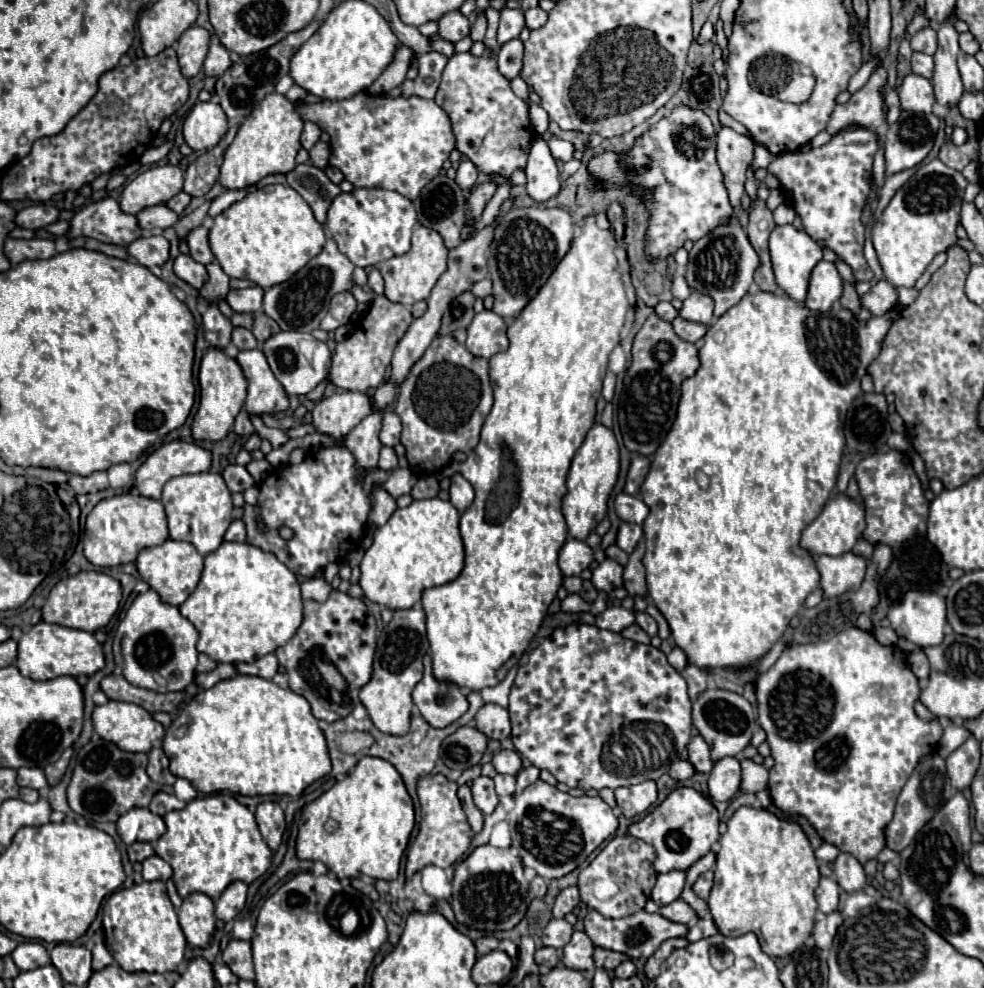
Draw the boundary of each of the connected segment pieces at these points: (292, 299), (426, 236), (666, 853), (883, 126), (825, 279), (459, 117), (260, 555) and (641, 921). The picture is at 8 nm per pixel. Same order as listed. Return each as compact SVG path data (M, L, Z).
M328 238L322 252L318 256L314 256L300 272L296 272L290 280L276 284L264 292L262 310L268 318L276 320L282 330L312 332L320 326L320 320L326 316L326 310L330 308L328 300L334 294L340 294L342 290L350 290L360 303L370 303L377 297L374 292L364 292L362 286L358 286L354 282L352 274L354 274L354 264L338 250L336 242L332 238Z
M418 224L412 234L412 248L402 256L394 256L394 258L378 264L378 270L386 284L384 296L390 298L392 302L406 304L406 306L426 300L430 296L432 288L436 286L438 278L446 272L446 258L448 258L448 248L444 246L440 234L436 230L430 230L430 228L424 228Z
M676 788L660 806L648 812L642 820L630 824L628 834L644 840L656 850L654 870L658 874L670 870L688 870L696 860L710 852L712 844L720 838L718 810L694 788Z
M880 66L870 76L870 80L856 94L852 94L848 104L836 106L826 130L834 136L842 128L850 124L858 124L858 126L880 132L880 135L884 137L889 124L884 114L884 100L882 100L880 90L884 90L886 86L888 86L888 72L884 66Z
M818 262L816 268L812 270L810 276L810 286L808 286L808 296L804 306L810 310L820 310L828 312L836 300L842 296L842 278L832 262Z
M470 52L454 54L442 72L442 82L434 100L452 120L452 130L456 136L456 150L464 154L470 162L474 162L478 172L490 178L510 178L516 170L524 170L536 132L528 116L528 104L510 90L510 84L500 74L494 56L474 58L474 54Z
M222 542L218 550L204 558L202 578L196 590L180 606L180 614L188 618L200 632L198 652L210 656L216 662L256 662L258 658L284 646L298 630L302 622L302 598L298 578L278 560L274 554L262 552L250 544Z
M588 910L586 918L584 918L584 926L586 926L586 934L594 942L594 946L626 954L628 958L648 958L656 952L656 948L664 940L686 936L686 932L688 932L688 928L684 924L670 922L668 918L662 918L662 914L648 914L644 910L630 914L630 916L624 916L624 918L616 918L616 920L604 918L596 910Z

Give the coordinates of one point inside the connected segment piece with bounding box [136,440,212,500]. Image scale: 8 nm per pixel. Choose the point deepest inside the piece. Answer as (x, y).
(176, 458)

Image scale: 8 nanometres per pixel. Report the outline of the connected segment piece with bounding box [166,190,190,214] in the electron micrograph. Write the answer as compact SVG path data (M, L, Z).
M184 190L182 192L178 192L170 202L166 202L166 206L168 208L172 208L176 214L182 214L184 212L184 208L190 204L190 194L186 194Z

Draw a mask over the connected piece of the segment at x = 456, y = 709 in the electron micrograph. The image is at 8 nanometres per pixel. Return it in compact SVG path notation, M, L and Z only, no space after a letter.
M424 656L424 678L416 684L412 700L418 706L422 718L434 728L450 726L470 706L460 686L434 678L430 656Z

